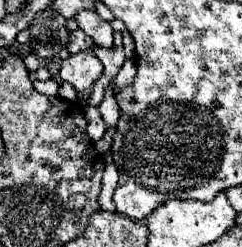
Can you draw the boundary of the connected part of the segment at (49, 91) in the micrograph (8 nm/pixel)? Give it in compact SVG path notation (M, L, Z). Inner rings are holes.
M50 78L50 80L46 80L46 82L34 80L34 82L32 82L32 86L34 86L34 90L36 90L36 92L46 94L46 96L56 96L56 92L58 92L58 84L56 84L52 78Z

